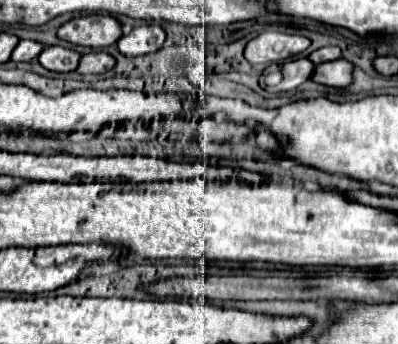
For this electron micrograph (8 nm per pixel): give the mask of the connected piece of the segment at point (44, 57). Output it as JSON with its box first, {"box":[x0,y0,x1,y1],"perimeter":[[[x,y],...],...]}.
{"box":[39,47,79,71],"perimeter":[[[47,47],[39,55],[39,63],[49,71],[75,71],[79,63],[79,53],[65,47]]]}

